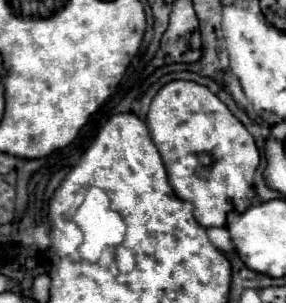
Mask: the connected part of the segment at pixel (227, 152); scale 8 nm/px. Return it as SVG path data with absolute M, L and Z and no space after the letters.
M174 80L160 88L160 92L154 96L146 122L150 128L150 136L154 138L154 144L162 154L170 186L174 188L180 200L190 200L190 204L194 206L192 216L200 226L226 226L226 216L230 210L242 212L250 206L248 192L252 188L254 172L260 162L258 148L244 124L232 116L232 112L226 108L224 102L218 100L216 94L212 94L206 86L200 86L196 82Z

